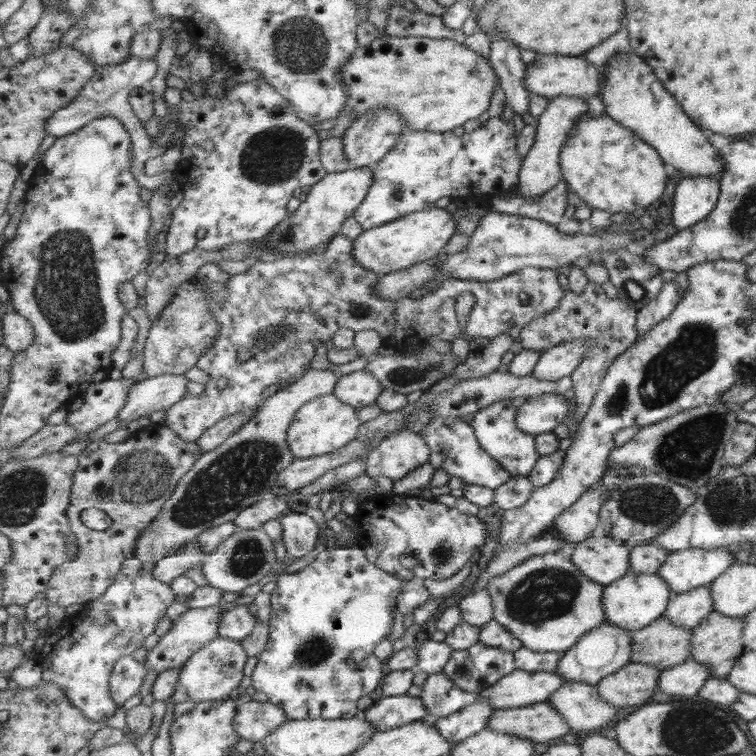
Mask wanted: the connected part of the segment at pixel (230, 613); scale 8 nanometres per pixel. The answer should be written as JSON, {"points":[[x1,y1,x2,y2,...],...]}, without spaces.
{"points":[[237,605,223,614,218,636,242,641,249,634,253,634,255,626,257,626,256,614,251,614,247,605]]}

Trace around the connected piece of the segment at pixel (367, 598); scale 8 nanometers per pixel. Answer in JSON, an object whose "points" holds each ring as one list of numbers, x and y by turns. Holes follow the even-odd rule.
{"points":[[363,544,326,548,306,568,290,575,280,574,276,588,271,592,270,640,251,675,252,687,284,708,289,720,337,720,357,716,357,702,363,696,369,696,384,680,379,678,384,662,371,660,367,668,355,668,353,676,351,668,345,668,349,666,347,660,353,650,361,648,373,652,379,643,391,636,398,596,402,594,406,581,372,564],[335,664,339,672,341,668,343,672,349,670,347,676,335,676]]}

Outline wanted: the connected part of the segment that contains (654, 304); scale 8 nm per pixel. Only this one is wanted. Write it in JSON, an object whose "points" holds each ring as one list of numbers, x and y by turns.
{"points":[[675,280,662,284,659,293,643,309,638,312,638,335,639,339,646,336,657,322,666,318,678,304,678,283]]}

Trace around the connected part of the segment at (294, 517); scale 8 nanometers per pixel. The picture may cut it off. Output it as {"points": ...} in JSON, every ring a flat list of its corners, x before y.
{"points":[[291,512,279,519,283,523,283,544,292,559,301,558,315,550,321,534,321,525,317,520,306,512]]}

